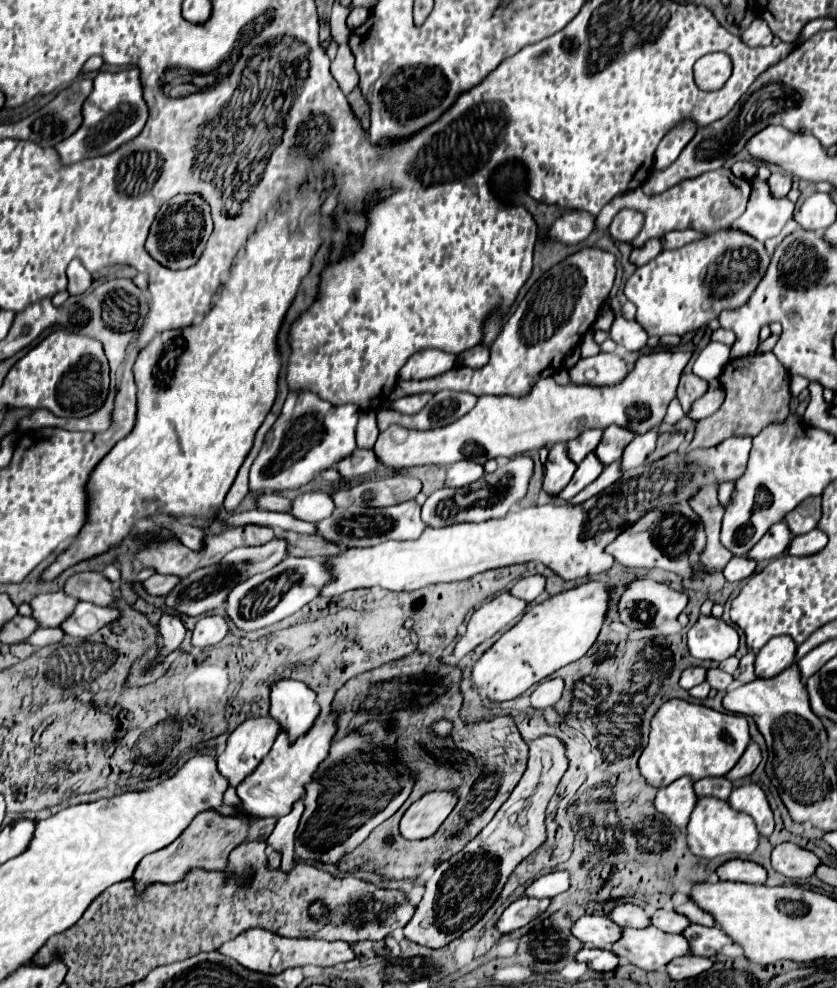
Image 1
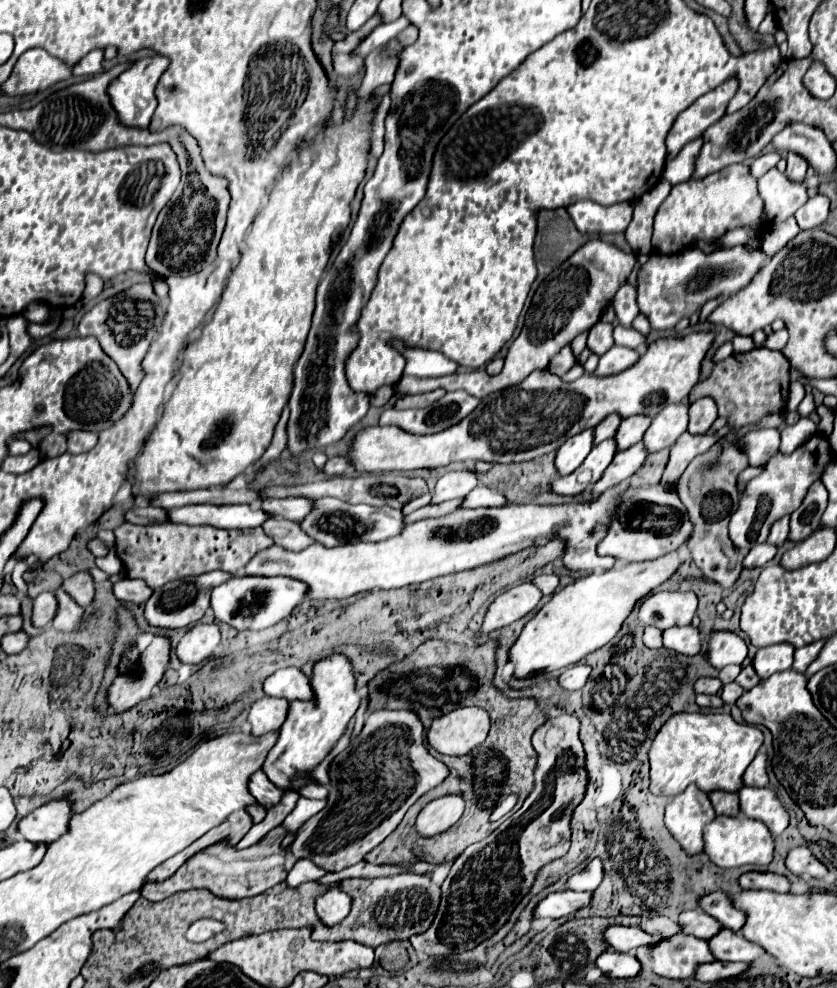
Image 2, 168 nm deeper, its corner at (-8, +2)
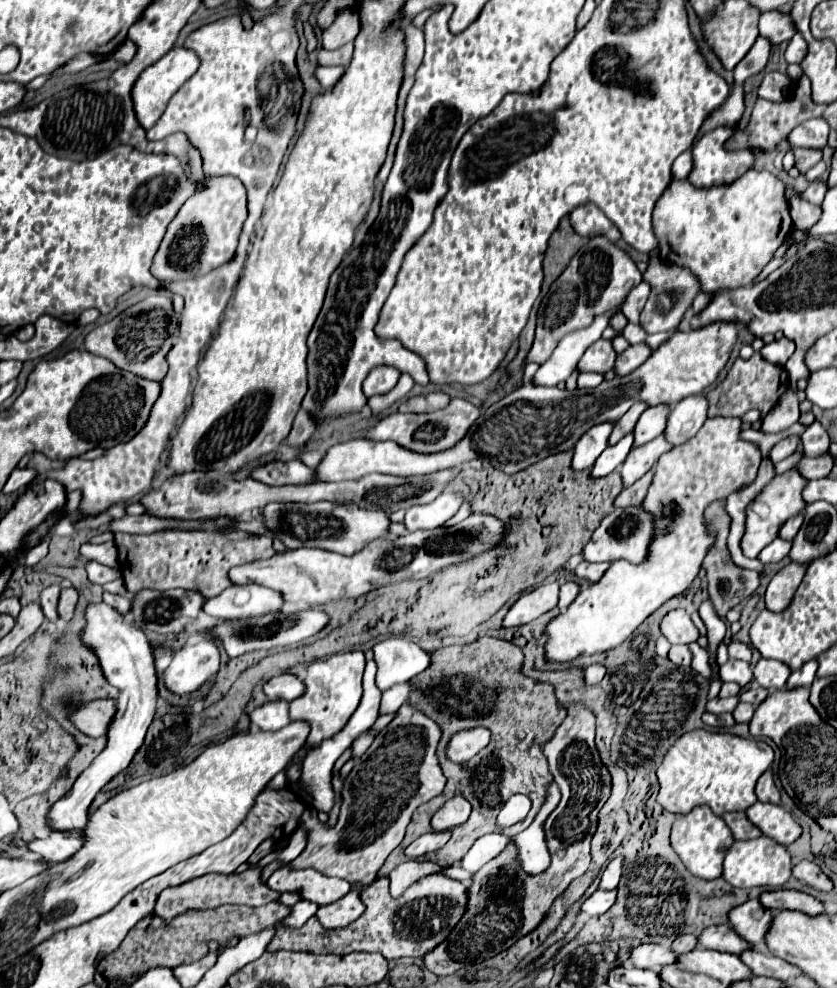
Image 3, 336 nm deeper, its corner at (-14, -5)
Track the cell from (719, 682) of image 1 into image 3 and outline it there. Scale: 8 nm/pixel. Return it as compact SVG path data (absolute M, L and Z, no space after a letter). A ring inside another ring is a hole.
M740 703L734 711L736 723L750 723L752 715L754 715L754 707L750 707L750 703Z

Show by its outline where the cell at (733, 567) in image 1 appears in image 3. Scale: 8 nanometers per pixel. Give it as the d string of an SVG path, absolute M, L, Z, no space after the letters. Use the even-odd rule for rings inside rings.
M776 537L760 555L758 555L758 559L764 563L764 565L768 565L768 563L776 563L776 561L782 561L786 555L788 555L788 551L790 551L790 547L792 547L792 543L790 541L784 541L784 539L780 539L780 537Z

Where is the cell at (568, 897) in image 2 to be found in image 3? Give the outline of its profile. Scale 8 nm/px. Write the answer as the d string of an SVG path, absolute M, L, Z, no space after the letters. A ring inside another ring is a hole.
M598 889L594 895L590 895L584 903L582 903L582 913L586 913L588 917L594 915L602 915L604 911L608 911L616 901L616 889L612 891L602 891Z

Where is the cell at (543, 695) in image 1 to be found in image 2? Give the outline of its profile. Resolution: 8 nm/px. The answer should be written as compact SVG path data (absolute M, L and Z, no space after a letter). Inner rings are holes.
M576 664L576 666L566 668L566 670L560 674L560 678L558 678L560 688L562 688L562 690L568 690L568 692L580 690L580 688L584 686L586 678L588 678L588 672L590 672L590 668L588 668L588 666L582 666L582 664Z

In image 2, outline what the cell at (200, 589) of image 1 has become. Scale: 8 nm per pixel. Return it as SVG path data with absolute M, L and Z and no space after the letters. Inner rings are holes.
M206 572L206 574L198 574L198 576L188 576L184 580L174 580L164 584L164 588L156 588L154 594L150 596L150 600L146 602L146 610L144 616L148 618L148 622L152 626L162 626L162 628L180 628L180 626L190 626L194 622L198 622L206 610L210 608L210 594L212 590L226 582L232 580L236 574L230 572Z

